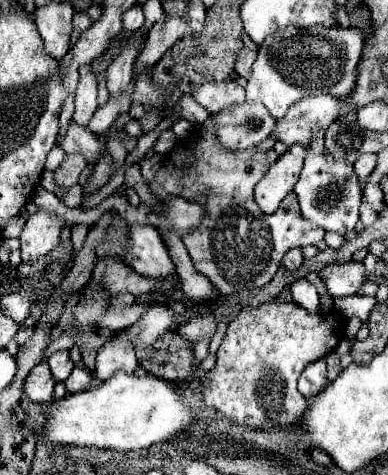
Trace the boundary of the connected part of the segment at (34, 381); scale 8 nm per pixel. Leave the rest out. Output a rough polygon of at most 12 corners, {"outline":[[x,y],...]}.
{"outline":[[40,362],[24,380],[24,394],[32,402],[46,402],[56,380],[48,364]]}

